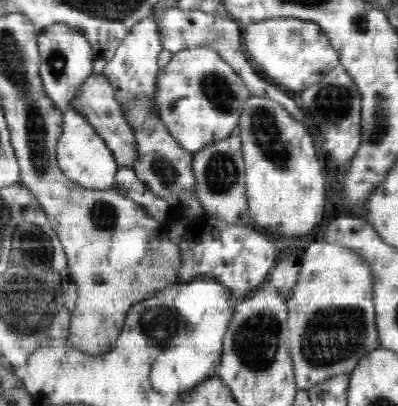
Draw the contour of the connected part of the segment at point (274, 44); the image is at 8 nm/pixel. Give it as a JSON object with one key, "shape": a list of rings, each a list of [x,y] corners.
{"shape":[[[276,16],[252,22],[243,29],[244,51],[250,60],[256,62],[254,65],[260,68],[260,72],[290,90],[308,89],[340,65],[338,53],[328,37],[320,28],[314,28],[311,21]]]}

